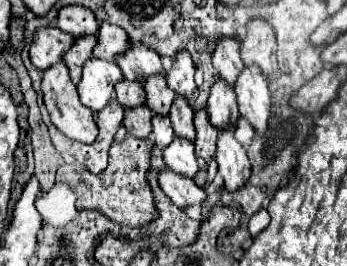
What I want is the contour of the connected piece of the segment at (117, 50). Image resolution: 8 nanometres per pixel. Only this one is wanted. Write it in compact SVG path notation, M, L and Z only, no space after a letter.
M102 23L100 33L98 33L98 45L94 49L94 57L116 63L116 57L124 55L130 47L132 47L130 37L122 27Z

